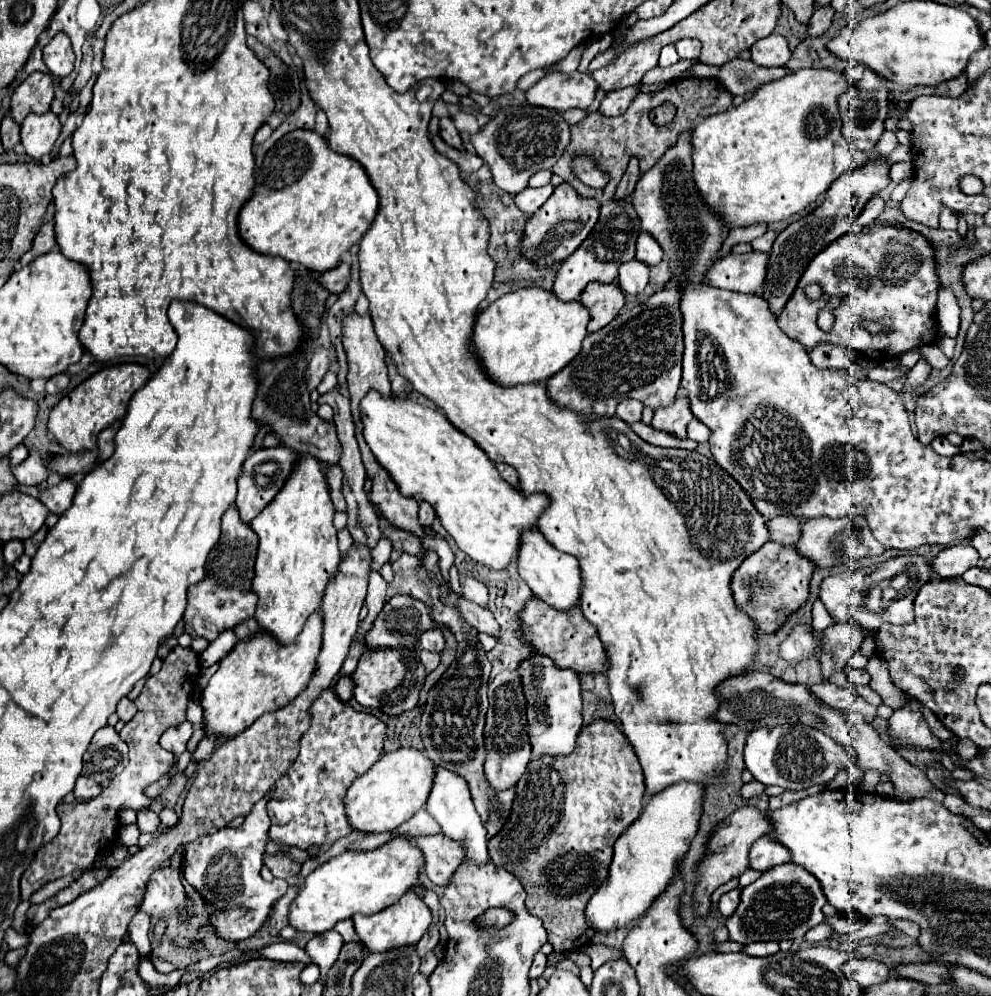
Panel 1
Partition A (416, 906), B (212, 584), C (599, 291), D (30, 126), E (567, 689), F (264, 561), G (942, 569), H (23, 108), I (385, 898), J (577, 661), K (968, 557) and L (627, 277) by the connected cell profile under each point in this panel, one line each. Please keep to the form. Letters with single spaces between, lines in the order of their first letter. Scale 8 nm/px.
A
B
C
D
E
F
G K
H
I
J
L

